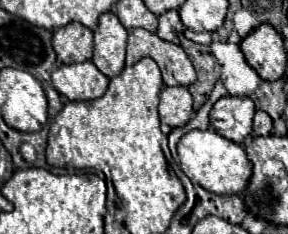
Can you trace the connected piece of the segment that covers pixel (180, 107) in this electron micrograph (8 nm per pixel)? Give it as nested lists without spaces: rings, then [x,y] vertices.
[[[164,87],[160,93],[160,121],[174,127],[182,127],[192,117],[192,95],[186,87]]]

